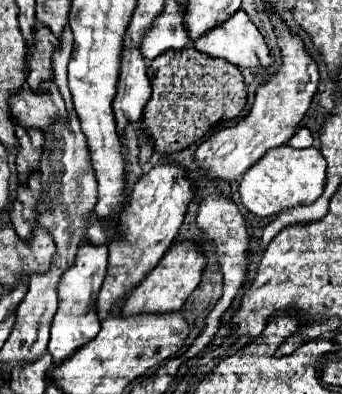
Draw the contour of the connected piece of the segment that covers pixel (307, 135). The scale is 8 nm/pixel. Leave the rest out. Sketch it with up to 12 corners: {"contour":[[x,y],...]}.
{"contour":[[307,128],[297,130],[287,142],[291,148],[309,148],[313,136]]}

